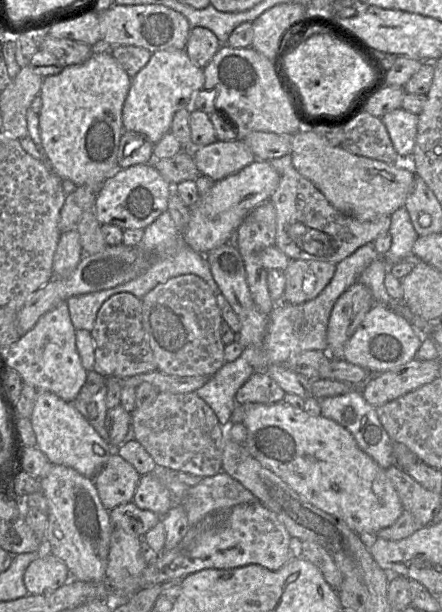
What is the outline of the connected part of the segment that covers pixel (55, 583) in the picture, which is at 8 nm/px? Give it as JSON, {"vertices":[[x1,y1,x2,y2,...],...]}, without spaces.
{"vertices":[[51,553,30,562,23,574,24,585,32,595,52,592,71,578,65,562]]}

